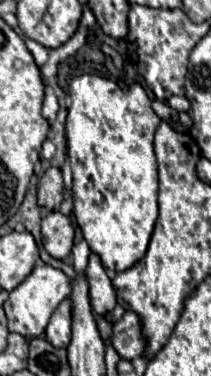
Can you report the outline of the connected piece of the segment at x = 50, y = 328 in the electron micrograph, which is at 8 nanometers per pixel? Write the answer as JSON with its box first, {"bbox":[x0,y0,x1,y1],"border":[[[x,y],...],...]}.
{"bbox":[46,298,72,348],"border":[[[66,298],[54,310],[48,326],[46,326],[46,340],[56,348],[66,348],[72,338],[72,302]]]}

